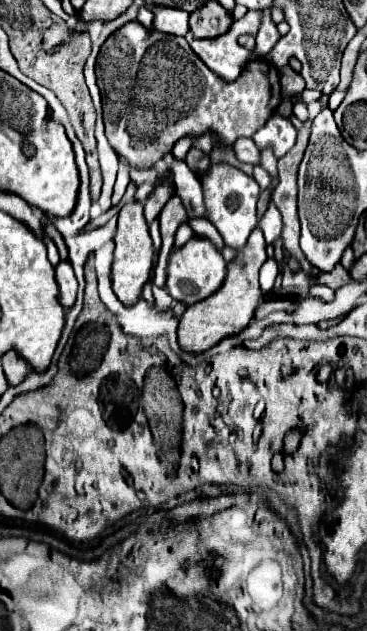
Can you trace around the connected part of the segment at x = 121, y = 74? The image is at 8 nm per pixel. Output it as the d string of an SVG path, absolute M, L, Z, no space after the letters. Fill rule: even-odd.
M127 23L117 33L113 33L101 47L97 59L97 85L101 89L103 101L103 119L105 119L105 135L115 149L115 153L131 167L151 169L155 167L167 153L171 153L173 145L181 137L201 137L205 133L215 135L223 147L233 147L239 137L253 137L275 113L281 97L279 71L267 59L249 61L241 75L227 83L219 75L215 75L189 47L183 37L149 33L139 23Z

